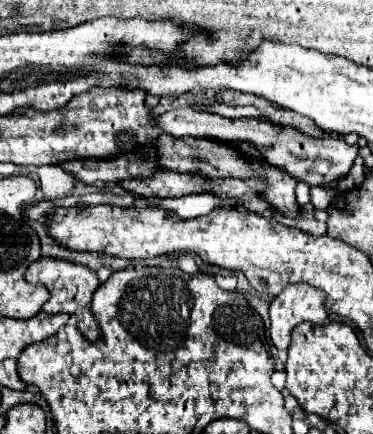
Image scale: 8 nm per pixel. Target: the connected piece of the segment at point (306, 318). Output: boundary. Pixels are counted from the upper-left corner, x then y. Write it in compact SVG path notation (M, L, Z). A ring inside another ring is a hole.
M287 286L269 308L271 340L277 350L287 350L291 344L291 330L301 322L323 324L329 316L325 310L325 294L313 286Z

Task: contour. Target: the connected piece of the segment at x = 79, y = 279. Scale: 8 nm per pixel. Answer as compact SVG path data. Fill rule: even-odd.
M43 256L43 258L39 258L37 262L33 262L27 268L25 278L27 278L27 282L43 284L49 290L51 298L43 304L43 310L47 314L55 314L55 312L73 314L73 316L77 316L79 330L85 334L87 340L95 342L101 336L99 322L95 320L95 316L91 312L91 296L93 296L95 288L99 286L99 278L95 276L95 272L91 272L87 266L81 266L81 264L73 264L73 262L65 262L65 260L55 260L55 258Z

